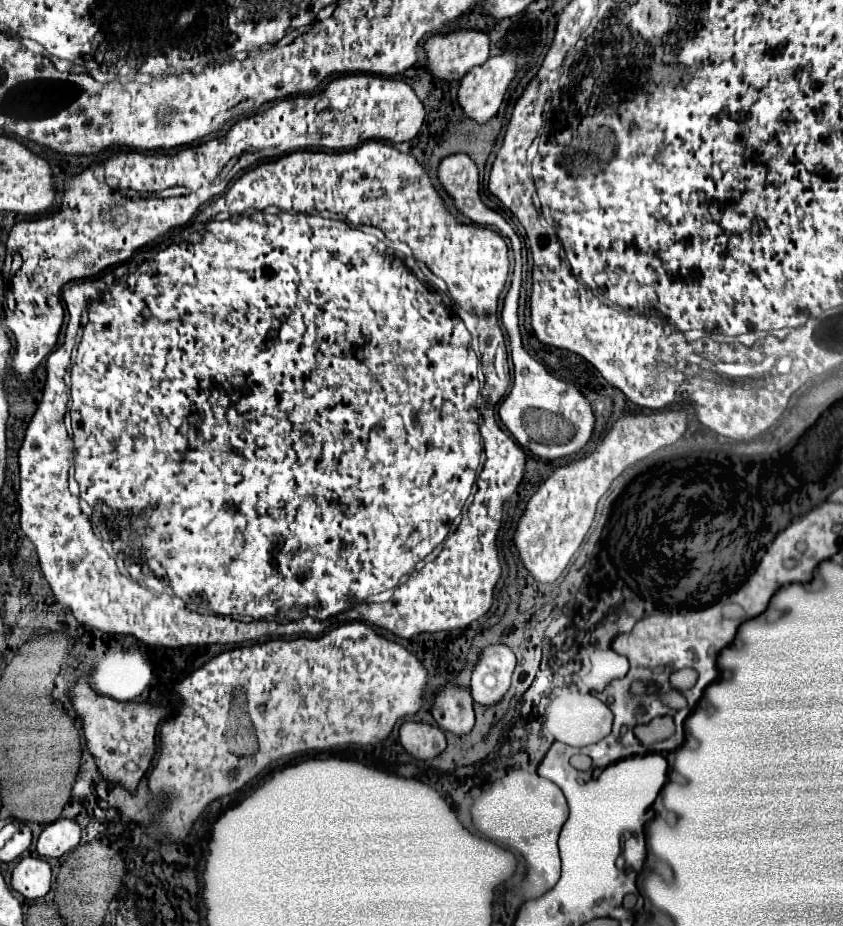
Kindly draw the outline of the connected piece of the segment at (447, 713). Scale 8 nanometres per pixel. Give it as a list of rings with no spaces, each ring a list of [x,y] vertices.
[[[447,686],[433,704],[433,718],[437,726],[455,736],[465,736],[475,726],[475,712],[471,694],[457,686]]]

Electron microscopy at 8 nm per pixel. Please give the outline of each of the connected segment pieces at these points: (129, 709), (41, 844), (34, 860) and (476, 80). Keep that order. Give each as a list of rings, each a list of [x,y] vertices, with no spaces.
[[[86,676],[76,680],[71,696],[75,710],[83,720],[83,736],[87,740],[87,748],[95,756],[99,772],[109,782],[119,782],[133,792],[156,754],[157,724],[167,716],[167,710],[149,704],[123,704],[107,696],[97,696],[87,684]]]
[[[59,818],[45,826],[37,840],[37,852],[45,858],[59,858],[81,840],[81,828],[73,818]]]
[[[39,856],[23,858],[15,866],[13,876],[11,876],[13,888],[29,900],[43,898],[51,890],[51,882],[53,882],[51,864]]]
[[[515,50],[493,56],[483,66],[475,66],[461,80],[461,86],[459,86],[459,104],[461,104],[463,112],[479,124],[493,118],[497,114],[497,110],[499,110],[499,106],[505,98],[505,92],[507,92],[507,88],[509,88],[509,84],[513,82],[515,76],[517,76],[517,52]]]

